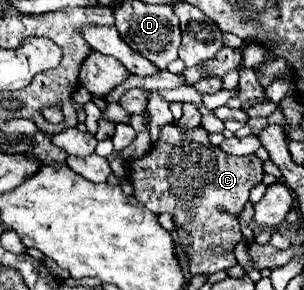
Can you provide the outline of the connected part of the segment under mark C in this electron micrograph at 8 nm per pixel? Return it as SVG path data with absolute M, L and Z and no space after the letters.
M177 122L161 126L161 134L157 142L153 142L151 150L145 156L129 162L129 182L133 186L133 196L137 202L155 214L169 212L175 216L177 234L181 236L181 244L187 256L191 258L191 274L213 274L237 264L233 250L243 240L237 214L247 204L251 188L257 186L261 178L263 162L257 156L231 156L227 152L221 152L221 148L209 142L207 130L201 124L195 128L185 128Z

